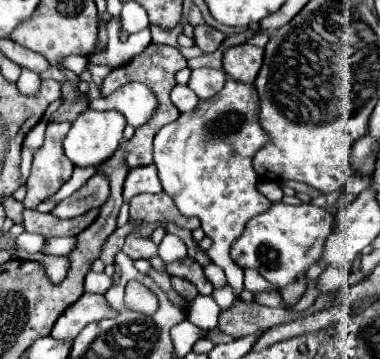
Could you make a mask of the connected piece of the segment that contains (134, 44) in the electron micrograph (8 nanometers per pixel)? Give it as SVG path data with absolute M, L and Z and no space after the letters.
M112 17L108 24L108 43L107 48L99 54L91 56L93 64L101 64L107 66L111 70L119 68L121 64L131 62L135 56L139 56L151 42L151 34L149 28L137 34L131 34L127 42L119 41L119 32L122 27L120 19Z

